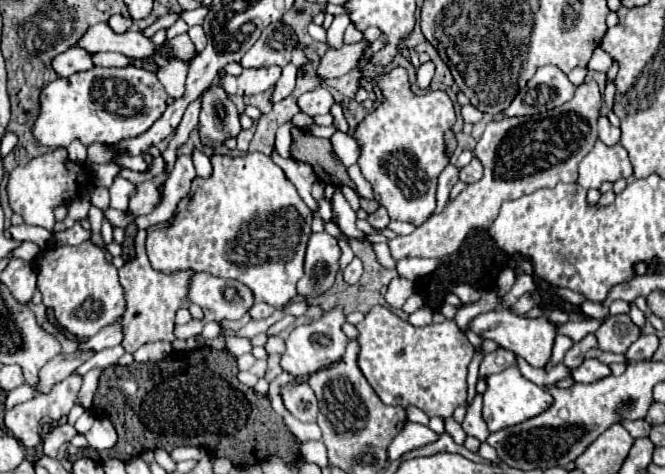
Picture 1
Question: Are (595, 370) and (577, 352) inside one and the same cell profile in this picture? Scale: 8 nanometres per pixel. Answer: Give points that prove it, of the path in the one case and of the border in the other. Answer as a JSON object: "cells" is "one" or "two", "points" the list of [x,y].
{"cells":"two","points":[[572,374],[577,368],[579,368],[581,364],[583,364],[586,358]]}

